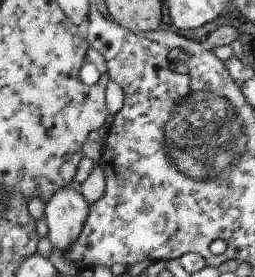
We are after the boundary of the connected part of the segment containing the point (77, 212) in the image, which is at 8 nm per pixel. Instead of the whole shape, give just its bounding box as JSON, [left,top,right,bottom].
[45,187,89,250]

